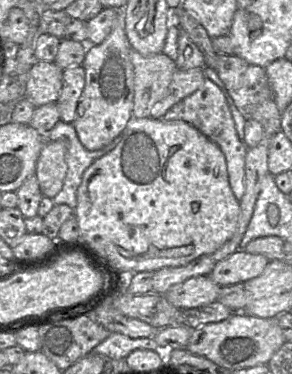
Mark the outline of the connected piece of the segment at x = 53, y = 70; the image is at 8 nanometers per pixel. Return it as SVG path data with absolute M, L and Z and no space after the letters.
M35 61L28 72L25 98L35 107L56 103L63 85L63 70L55 62Z

